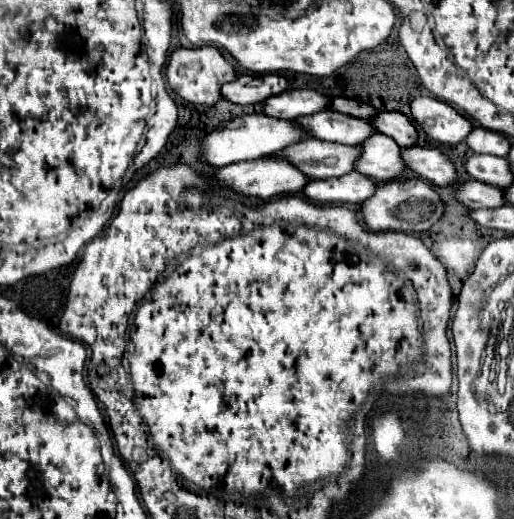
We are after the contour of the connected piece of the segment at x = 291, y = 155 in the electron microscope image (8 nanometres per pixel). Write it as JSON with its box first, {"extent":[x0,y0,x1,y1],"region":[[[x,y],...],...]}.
{"extent":[277,139,363,179],"region":[[[307,139],[279,151],[277,155],[287,157],[311,179],[331,179],[351,173],[361,153],[363,151],[359,145],[339,145],[319,139]]]}

